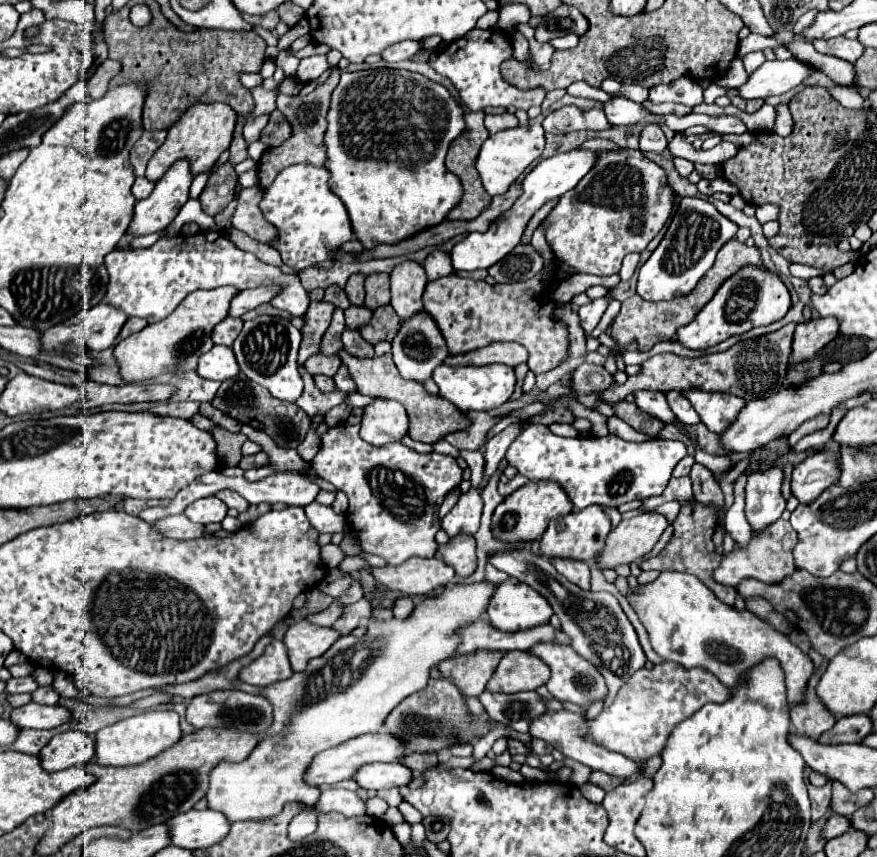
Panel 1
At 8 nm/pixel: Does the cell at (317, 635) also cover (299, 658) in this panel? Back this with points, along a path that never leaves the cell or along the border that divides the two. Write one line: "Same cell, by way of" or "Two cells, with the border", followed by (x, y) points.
Same cell, by way of (307, 647)

